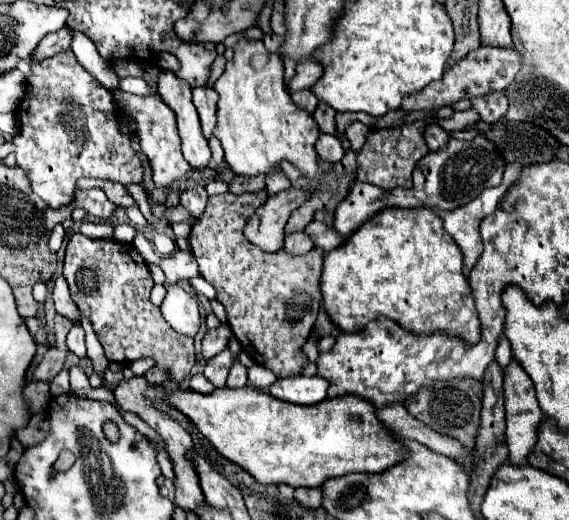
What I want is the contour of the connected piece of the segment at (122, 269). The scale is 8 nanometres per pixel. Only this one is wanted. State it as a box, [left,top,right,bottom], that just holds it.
[63,233,195,385]

